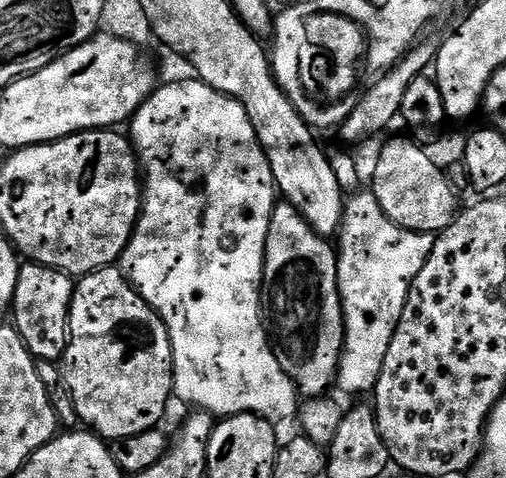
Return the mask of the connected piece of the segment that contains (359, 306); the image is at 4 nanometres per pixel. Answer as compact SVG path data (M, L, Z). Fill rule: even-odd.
M372 192L354 194L351 198L349 195L345 199L342 228L336 235L338 291L342 301L342 323L346 326L346 339L342 345L342 359L336 379L337 389L342 389L346 394L369 395L373 391L374 385L380 380L380 368L384 368L384 356L388 356L388 344L392 344L392 336L400 324L408 292L432 252L434 239L433 234L421 234L396 224L382 211Z

